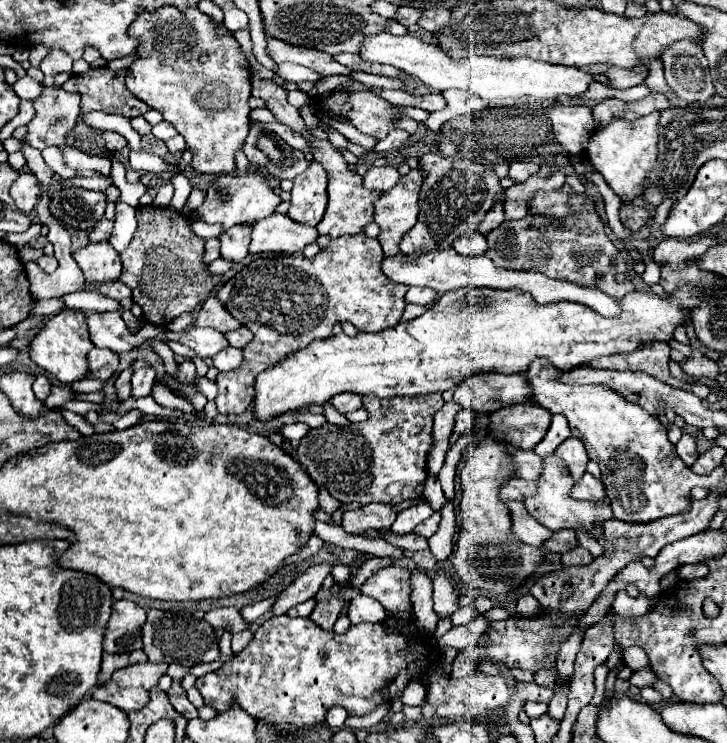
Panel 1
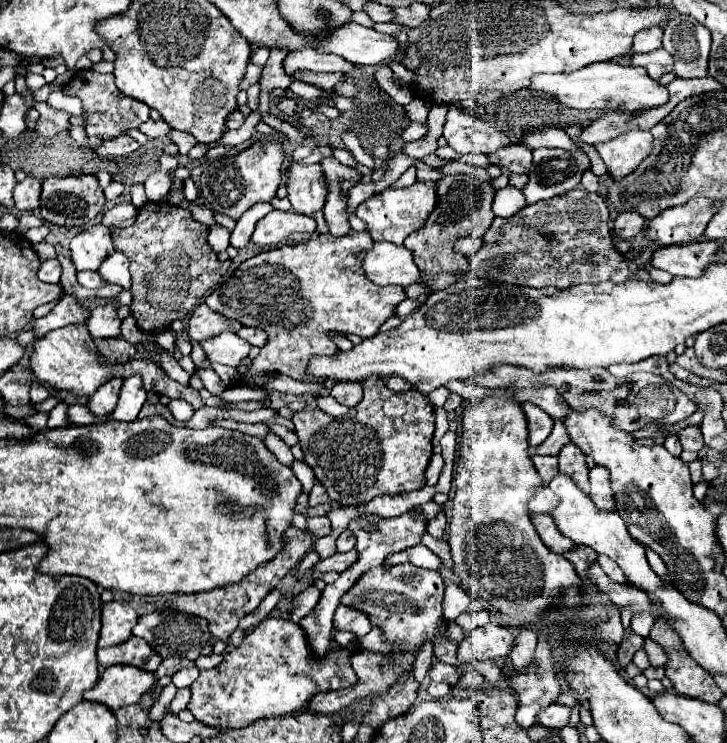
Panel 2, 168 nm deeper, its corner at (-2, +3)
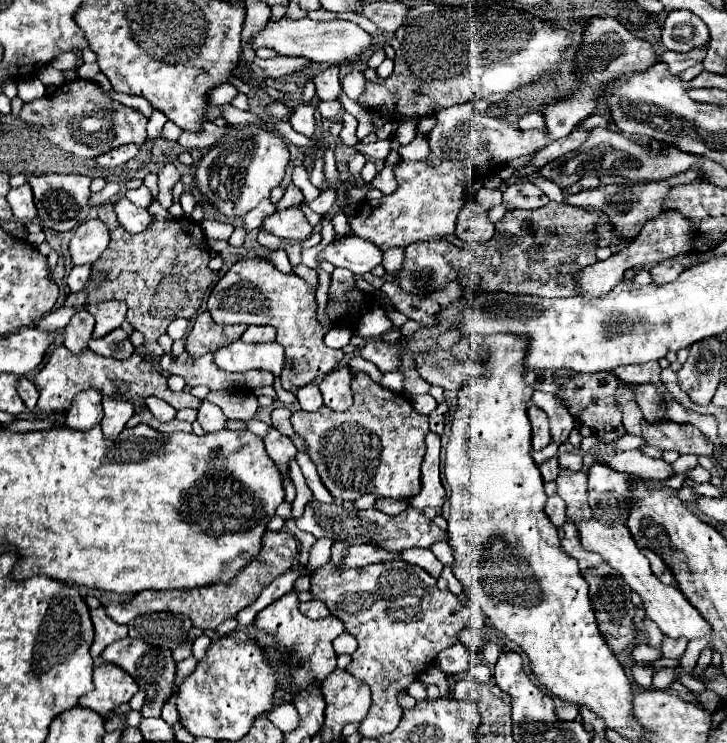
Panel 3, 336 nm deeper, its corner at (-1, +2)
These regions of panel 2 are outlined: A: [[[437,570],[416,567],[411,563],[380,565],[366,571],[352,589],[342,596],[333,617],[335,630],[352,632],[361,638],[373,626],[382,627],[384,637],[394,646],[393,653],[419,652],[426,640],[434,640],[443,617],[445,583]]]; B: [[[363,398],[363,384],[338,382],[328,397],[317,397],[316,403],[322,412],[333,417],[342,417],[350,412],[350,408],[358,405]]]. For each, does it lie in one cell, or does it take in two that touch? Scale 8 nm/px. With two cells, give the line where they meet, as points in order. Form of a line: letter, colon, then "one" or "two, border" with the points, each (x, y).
A: two, border (341, 604), (346, 604), (363, 611), (373, 625)
B: two, border (330, 396), (341, 402), (351, 407)

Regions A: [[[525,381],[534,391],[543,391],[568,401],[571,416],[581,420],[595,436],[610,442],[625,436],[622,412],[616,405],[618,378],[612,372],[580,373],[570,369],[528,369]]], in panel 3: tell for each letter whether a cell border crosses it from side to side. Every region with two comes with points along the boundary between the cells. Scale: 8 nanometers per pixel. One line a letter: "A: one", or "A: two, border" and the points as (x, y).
A: one

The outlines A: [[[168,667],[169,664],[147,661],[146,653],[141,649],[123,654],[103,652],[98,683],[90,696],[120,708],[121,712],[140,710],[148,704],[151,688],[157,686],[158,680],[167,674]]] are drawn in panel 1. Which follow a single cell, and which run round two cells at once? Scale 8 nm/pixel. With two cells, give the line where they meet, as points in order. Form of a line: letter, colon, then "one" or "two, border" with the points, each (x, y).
A: two, border (146, 661), (120, 667), (105, 682), (97, 685)

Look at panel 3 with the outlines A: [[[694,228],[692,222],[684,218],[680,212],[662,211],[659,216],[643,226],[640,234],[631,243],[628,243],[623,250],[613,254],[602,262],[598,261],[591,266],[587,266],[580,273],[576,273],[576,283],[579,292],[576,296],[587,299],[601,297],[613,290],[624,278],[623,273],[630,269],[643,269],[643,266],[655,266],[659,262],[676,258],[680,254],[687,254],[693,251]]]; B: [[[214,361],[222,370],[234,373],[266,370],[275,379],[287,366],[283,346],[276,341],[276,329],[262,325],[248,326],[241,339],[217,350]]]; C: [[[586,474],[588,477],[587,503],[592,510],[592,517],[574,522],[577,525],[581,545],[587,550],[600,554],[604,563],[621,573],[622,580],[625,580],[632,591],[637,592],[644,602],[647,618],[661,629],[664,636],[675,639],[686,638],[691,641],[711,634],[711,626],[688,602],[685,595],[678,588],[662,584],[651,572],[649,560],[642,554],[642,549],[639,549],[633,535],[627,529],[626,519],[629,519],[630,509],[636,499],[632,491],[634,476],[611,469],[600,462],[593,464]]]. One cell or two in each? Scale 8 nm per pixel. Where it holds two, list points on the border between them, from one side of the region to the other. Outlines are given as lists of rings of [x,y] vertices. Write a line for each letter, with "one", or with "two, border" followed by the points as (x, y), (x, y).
A: one
B: two, border (240, 339), (246, 342), (275, 341)
C: two, border (592, 517), (607, 525), (625, 525)

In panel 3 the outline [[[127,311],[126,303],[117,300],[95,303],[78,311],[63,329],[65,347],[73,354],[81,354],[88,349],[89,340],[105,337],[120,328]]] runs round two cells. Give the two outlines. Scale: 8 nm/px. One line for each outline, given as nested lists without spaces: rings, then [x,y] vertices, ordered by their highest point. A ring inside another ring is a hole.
[[[108,300],[89,305],[86,309],[95,317],[96,324],[92,339],[97,339],[105,337],[111,330],[120,328],[126,319],[128,306],[122,301]]]
[[[87,309],[78,311],[63,329],[65,347],[73,354],[81,354],[85,349],[88,349],[88,343],[92,339],[95,324],[95,317]]]

